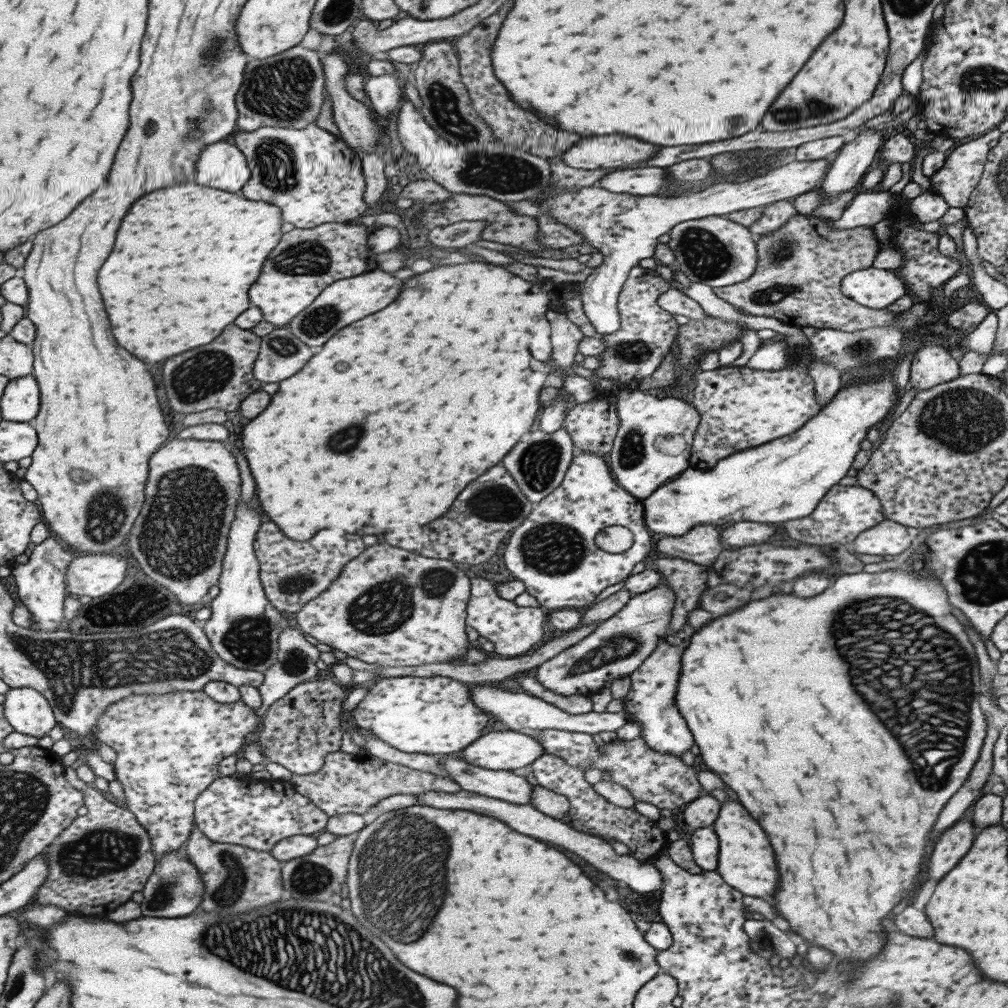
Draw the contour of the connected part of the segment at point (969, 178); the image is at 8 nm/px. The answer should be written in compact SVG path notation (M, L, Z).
M996 128L983 133L983 135L974 140L955 147L948 156L944 158L943 165L928 177L929 190L939 195L942 200L951 208L965 208L968 203L969 195L978 183L981 176L991 140L998 140L1000 131Z

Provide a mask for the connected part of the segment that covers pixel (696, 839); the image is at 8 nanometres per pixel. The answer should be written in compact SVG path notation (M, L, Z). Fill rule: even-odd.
M711 825L695 828L689 836L690 851L695 864L703 871L715 871L718 859L718 838Z

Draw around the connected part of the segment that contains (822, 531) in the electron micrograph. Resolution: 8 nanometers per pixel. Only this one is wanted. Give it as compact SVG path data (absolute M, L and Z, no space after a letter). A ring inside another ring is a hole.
M834 484L809 515L782 524L787 536L797 542L818 546L832 545L835 542L844 545L851 542L860 532L881 522L884 519L882 511L879 500L871 491L855 484L852 486Z

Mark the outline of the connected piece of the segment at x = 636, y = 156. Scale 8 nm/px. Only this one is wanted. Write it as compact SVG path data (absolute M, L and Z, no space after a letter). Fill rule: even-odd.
M591 136L579 140L559 158L571 168L595 170L596 168L633 168L659 150L653 144L639 142L625 136Z

